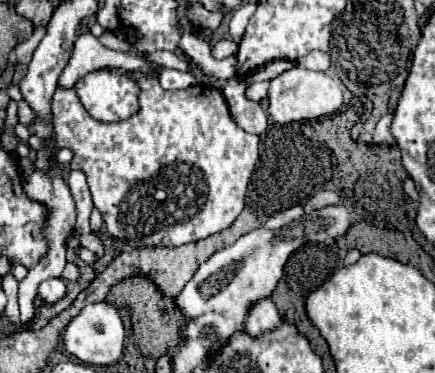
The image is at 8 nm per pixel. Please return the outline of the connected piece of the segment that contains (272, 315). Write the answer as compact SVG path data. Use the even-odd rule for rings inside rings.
M265 299L265 301L259 301L257 305L253 305L253 309L249 311L249 317L247 317L247 333L249 337L259 337L267 331L273 331L281 325L281 317L277 313L277 307L273 305L271 299Z

